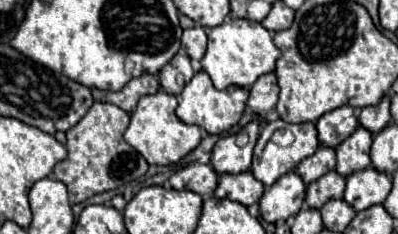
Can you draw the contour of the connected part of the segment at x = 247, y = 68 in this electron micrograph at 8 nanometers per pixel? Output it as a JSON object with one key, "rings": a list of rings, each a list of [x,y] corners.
{"rings":[[[231,18],[209,32],[209,44],[205,56],[201,58],[201,66],[211,76],[217,90],[225,90],[227,86],[251,88],[259,76],[275,70],[279,54],[281,52],[273,44],[271,34],[259,22],[247,18]]]}

